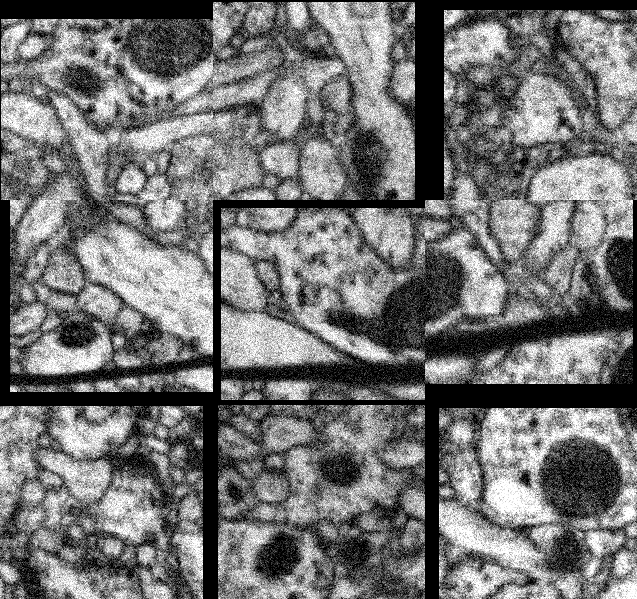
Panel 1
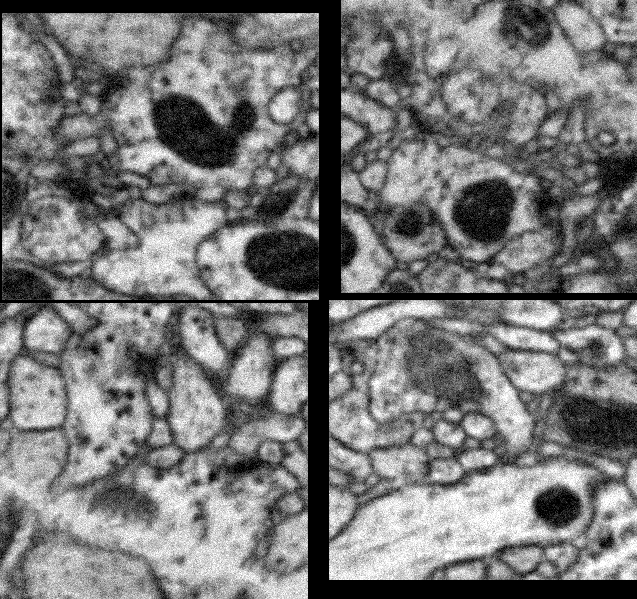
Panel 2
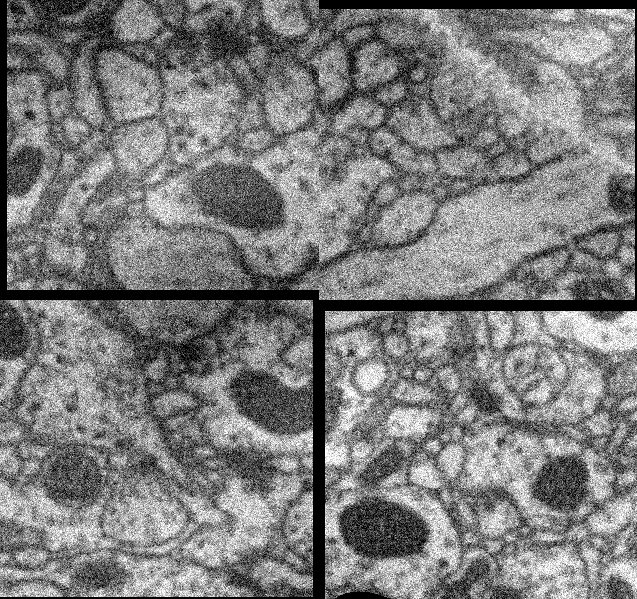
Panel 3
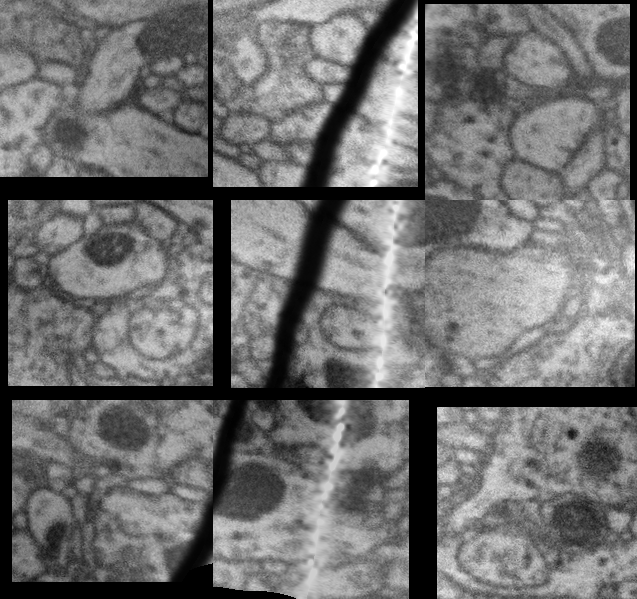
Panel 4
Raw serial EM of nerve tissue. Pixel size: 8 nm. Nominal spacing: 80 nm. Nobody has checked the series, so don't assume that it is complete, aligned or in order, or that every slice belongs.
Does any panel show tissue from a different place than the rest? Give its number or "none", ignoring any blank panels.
none

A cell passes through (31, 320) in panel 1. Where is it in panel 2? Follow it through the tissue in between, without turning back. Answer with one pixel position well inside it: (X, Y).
(585, 34)

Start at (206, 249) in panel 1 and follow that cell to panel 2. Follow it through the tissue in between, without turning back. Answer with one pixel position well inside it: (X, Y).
(296, 541)

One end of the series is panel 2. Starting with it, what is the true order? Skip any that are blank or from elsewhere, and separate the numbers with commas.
2, 3, 4, 1

